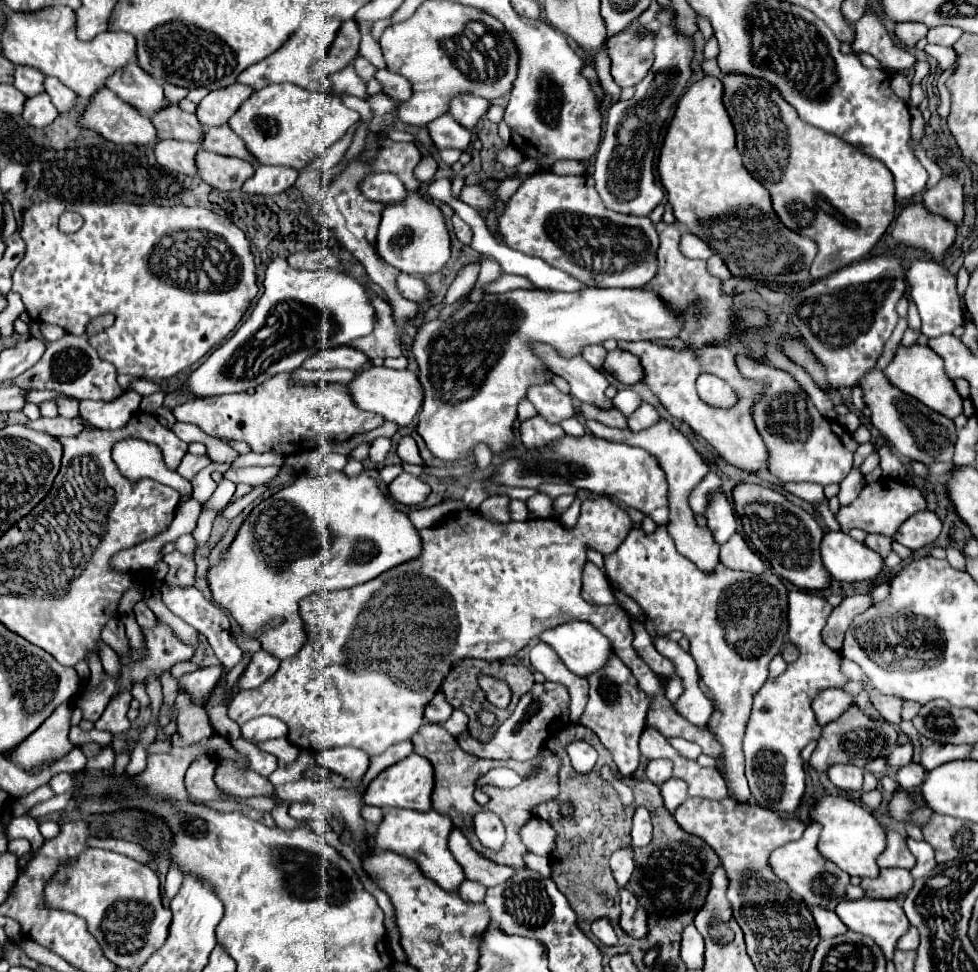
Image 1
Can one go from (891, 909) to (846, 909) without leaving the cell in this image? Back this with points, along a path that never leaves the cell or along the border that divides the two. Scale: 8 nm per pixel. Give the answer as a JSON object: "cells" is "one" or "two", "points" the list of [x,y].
{"cells":"one","points":[[869,908]]}

